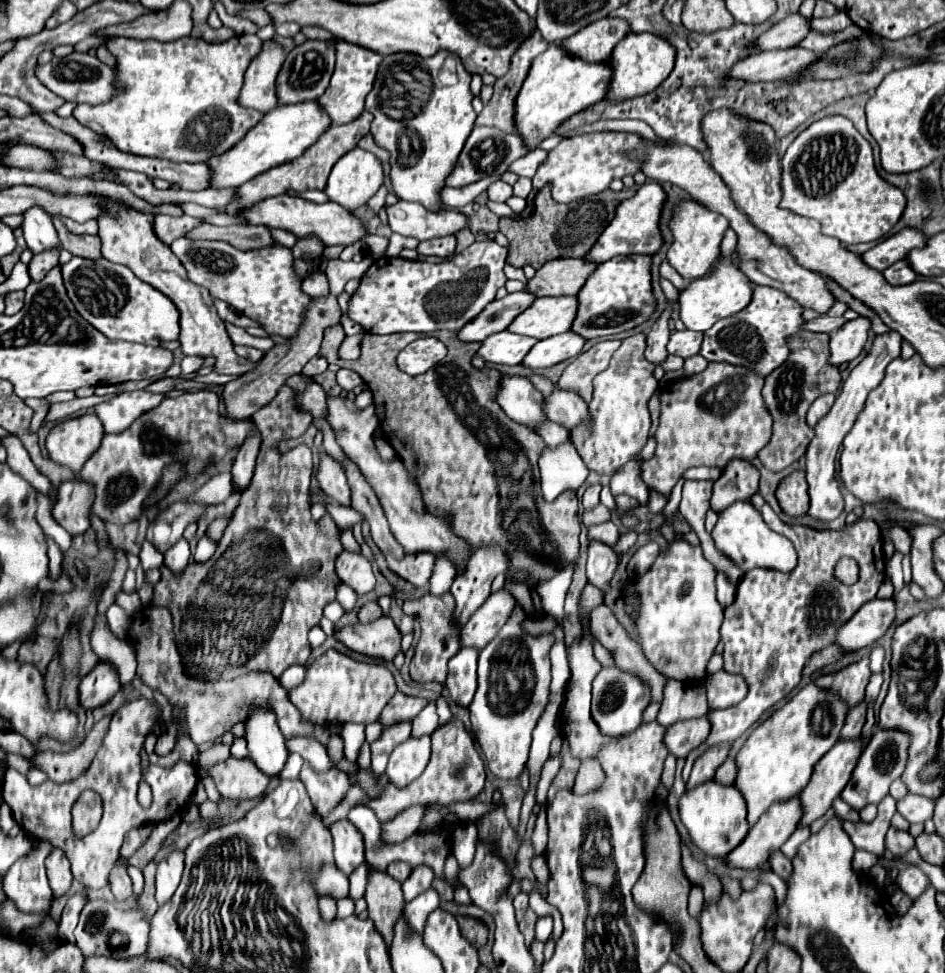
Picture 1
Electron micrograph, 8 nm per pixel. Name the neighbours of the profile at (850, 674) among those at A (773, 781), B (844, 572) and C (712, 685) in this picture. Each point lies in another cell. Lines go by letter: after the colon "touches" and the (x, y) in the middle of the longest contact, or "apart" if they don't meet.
A: touches (835, 690)
B: apart
C: apart

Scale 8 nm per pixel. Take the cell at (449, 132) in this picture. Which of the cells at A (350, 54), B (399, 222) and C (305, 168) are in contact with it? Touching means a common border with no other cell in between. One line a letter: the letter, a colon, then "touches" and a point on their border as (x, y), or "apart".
A: touches (373, 83)
B: touches (422, 205)
C: touches (372, 120)

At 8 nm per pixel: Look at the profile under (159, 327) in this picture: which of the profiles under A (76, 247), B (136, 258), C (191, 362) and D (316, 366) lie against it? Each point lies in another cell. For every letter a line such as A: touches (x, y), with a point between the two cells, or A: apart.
A: touches (87, 258)
B: touches (152, 287)
C: apart
D: apart

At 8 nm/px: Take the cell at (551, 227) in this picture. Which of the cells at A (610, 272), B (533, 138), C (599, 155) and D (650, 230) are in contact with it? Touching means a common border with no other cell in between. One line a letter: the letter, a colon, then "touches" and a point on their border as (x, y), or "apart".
A: apart
B: apart
C: touches (569, 201)
D: touches (610, 221)

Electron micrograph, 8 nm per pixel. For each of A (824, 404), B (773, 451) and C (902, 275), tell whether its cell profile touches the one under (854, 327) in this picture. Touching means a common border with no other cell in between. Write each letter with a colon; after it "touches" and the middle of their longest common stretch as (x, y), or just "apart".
A: apart
B: touches (828, 354)
C: apart

